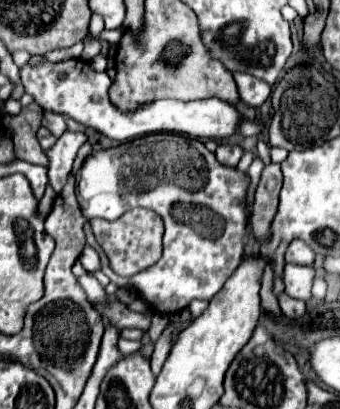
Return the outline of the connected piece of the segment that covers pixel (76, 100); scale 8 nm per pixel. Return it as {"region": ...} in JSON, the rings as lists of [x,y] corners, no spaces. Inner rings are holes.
{"region":[[[70,59],[62,63],[38,63],[38,65],[24,65],[20,69],[22,83],[26,87],[26,93],[34,97],[35,102],[43,109],[62,113],[66,117],[72,117],[74,121],[92,127],[100,133],[104,133],[110,139],[116,141],[130,141],[142,135],[150,133],[182,133],[198,139],[226,139],[238,133],[238,127],[242,123],[242,113],[220,99],[200,99],[200,101],[154,101],[142,105],[136,113],[128,115],[118,111],[110,99],[108,89],[112,85],[112,79],[108,73],[98,73],[90,67],[88,61],[82,59]]]}

